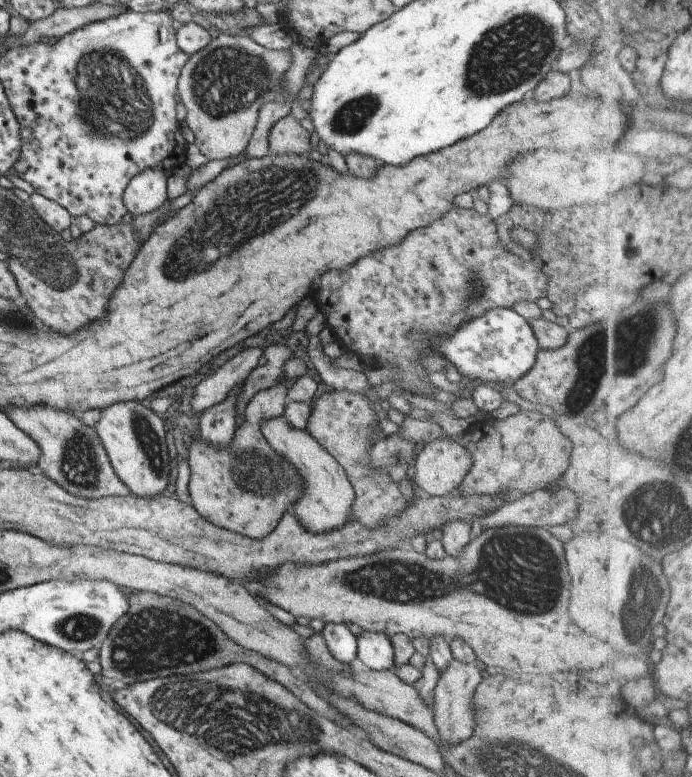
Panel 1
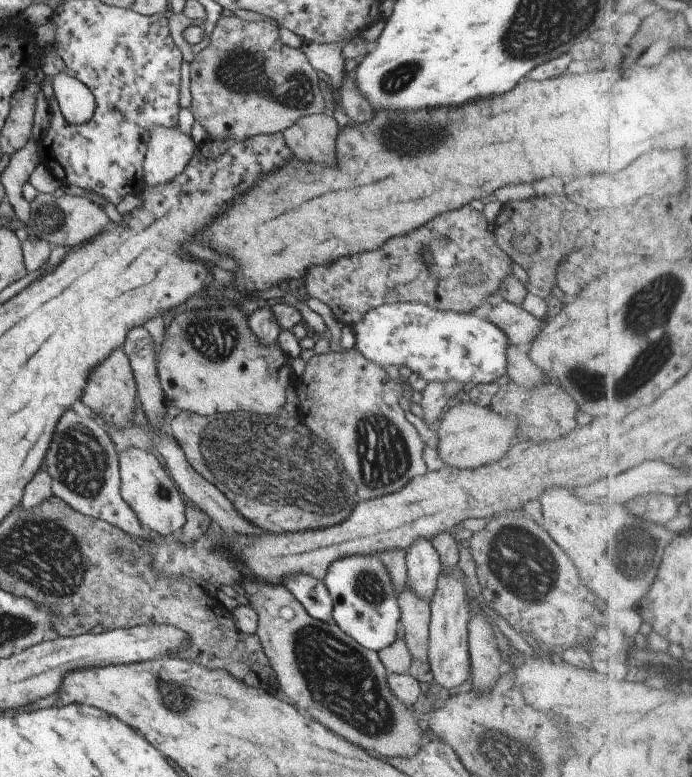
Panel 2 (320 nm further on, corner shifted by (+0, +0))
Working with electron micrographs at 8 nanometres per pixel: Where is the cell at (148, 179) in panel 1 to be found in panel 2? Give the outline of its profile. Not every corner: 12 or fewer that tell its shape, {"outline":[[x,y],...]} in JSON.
{"outline":[[177,125],[148,130],[146,186],[164,185],[196,147]]}

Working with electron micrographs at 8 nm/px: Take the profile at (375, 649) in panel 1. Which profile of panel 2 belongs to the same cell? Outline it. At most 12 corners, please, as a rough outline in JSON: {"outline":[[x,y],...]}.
{"outline":[[377,554],[330,562],[332,620],[376,653],[396,639],[396,590]]}

